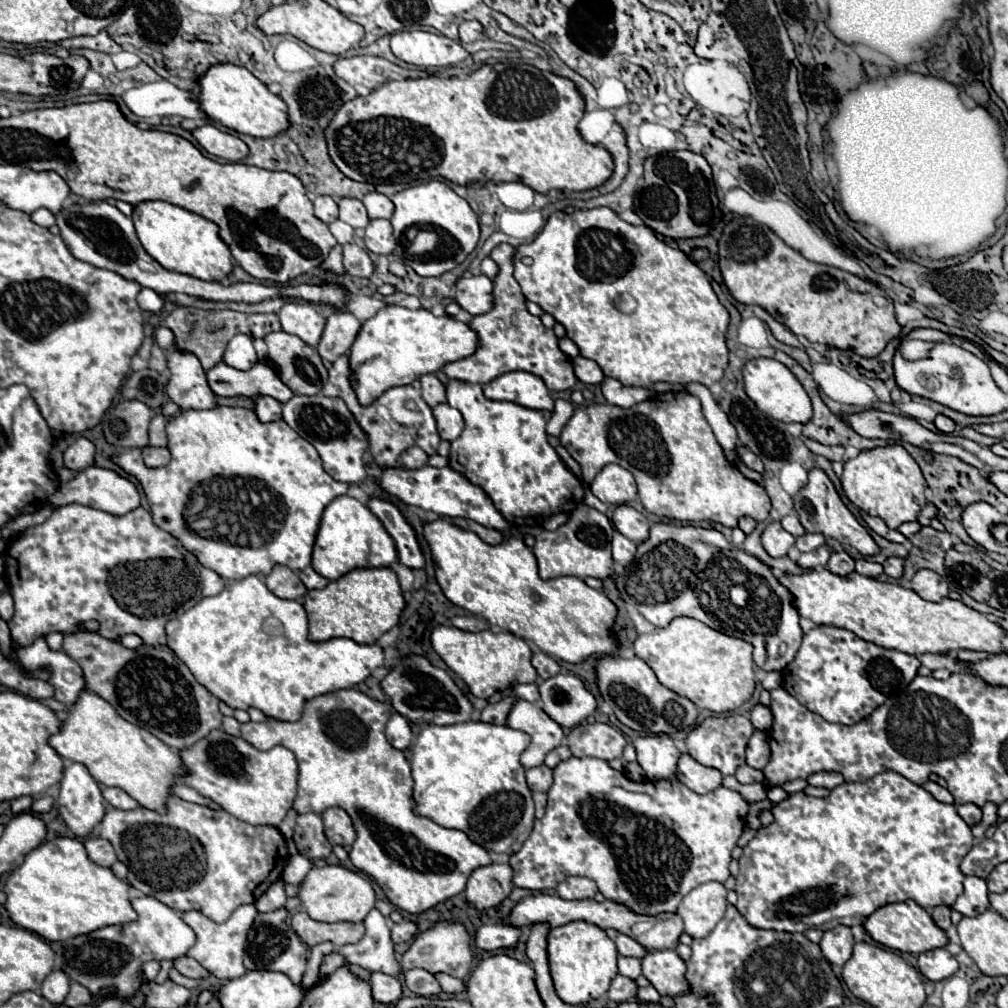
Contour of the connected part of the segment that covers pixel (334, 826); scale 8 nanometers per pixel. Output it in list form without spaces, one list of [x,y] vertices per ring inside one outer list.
[[[330,807],[330,809],[324,811],[320,817],[322,817],[322,821],[324,821],[324,829],[330,831],[330,833],[326,833],[328,839],[330,839],[332,835],[340,835],[344,847],[348,847],[348,845],[356,839],[352,821],[350,821],[350,817],[348,817],[348,813],[346,813],[344,809],[340,809],[340,807]]]

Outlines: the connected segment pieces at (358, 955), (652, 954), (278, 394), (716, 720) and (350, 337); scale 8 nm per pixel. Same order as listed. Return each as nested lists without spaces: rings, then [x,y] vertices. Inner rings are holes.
[[[372,909],[366,915],[366,935],[358,943],[344,945],[338,951],[348,959],[348,963],[360,965],[368,971],[382,971],[394,977],[404,971],[394,953],[388,921],[378,909]]]
[[[648,951],[642,959],[642,975],[658,989],[660,995],[682,995],[688,991],[684,981],[686,963],[676,951]]]
[[[258,361],[248,371],[238,371],[228,367],[226,363],[218,363],[214,369],[206,373],[208,385],[216,395],[222,397],[234,397],[234,395],[270,395],[276,401],[288,401],[294,393],[282,383],[282,379],[276,375],[274,367],[268,361]]]
[[[738,715],[738,725],[736,729],[732,727],[730,731],[726,729],[728,723],[732,723],[732,717],[708,717],[706,721],[702,721],[694,731],[688,733],[686,737],[686,747],[688,753],[702,765],[708,767],[716,767],[718,771],[722,771],[722,775],[734,775],[736,769],[740,765],[746,763],[746,745],[754,733],[754,727],[750,723],[748,717]]]
[[[348,311],[332,313],[326,321],[326,329],[318,343],[318,353],[326,361],[336,361],[342,357],[354,343],[356,335],[360,333],[362,323]]]

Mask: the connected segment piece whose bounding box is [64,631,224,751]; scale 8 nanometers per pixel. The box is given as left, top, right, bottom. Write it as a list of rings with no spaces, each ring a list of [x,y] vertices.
[[[80,631],[64,635],[64,653],[82,667],[88,691],[106,699],[120,717],[150,731],[176,751],[192,747],[192,743],[204,739],[212,729],[222,727],[224,715],[218,709],[220,701],[194,679],[190,669],[166,645],[142,645],[132,651],[120,641]]]

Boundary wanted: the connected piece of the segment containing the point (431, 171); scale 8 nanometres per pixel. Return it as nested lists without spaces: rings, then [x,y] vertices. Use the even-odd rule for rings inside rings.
[[[496,63],[496,65],[482,65],[476,73],[470,73],[466,79],[440,79],[440,77],[426,77],[426,79],[402,79],[402,81],[392,81],[384,87],[378,87],[372,91],[368,97],[356,97],[348,103],[344,103],[334,119],[330,121],[326,129],[326,141],[328,141],[328,151],[338,169],[354,179],[354,181],[364,181],[364,183],[402,183],[402,185],[416,185],[416,181],[426,181],[426,177],[444,177],[452,183],[458,185],[470,185],[470,183],[502,183],[502,181],[520,181],[528,187],[532,187],[538,193],[546,193],[550,189],[568,189],[568,191],[586,191],[604,185],[612,173],[614,173],[614,157],[608,149],[592,143],[584,143],[580,139],[578,131],[578,121],[584,115],[584,97],[578,91],[576,83],[554,75],[552,71],[542,71],[534,65],[518,63],[518,65],[508,65],[508,63]]]

